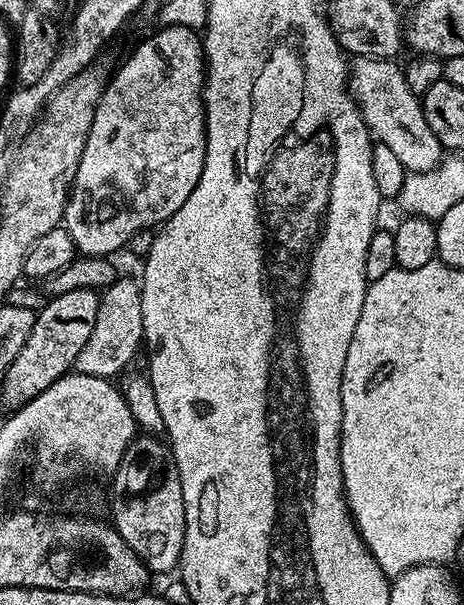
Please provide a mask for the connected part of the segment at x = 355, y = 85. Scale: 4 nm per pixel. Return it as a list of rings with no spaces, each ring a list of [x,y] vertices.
[[[356,58],[349,67],[349,86],[367,128],[378,142],[389,145],[397,161],[406,171],[428,171],[439,166],[445,158],[441,141],[429,129],[420,96],[415,95],[404,75],[404,68],[389,59]]]

